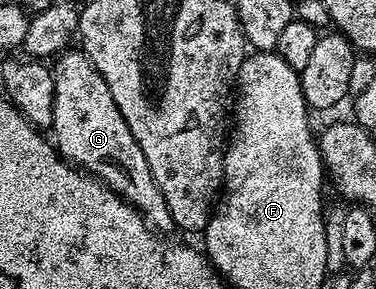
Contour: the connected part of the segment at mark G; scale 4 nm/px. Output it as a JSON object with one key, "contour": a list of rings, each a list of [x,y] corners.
{"contour":[[[63,52],[58,55],[54,63],[53,73],[55,76],[55,99],[53,100],[53,120],[51,121],[50,133],[55,133],[53,145],[59,151],[62,158],[70,160],[81,170],[86,170],[94,178],[107,185],[115,194],[122,196],[129,205],[135,207],[147,225],[156,232],[171,230],[173,223],[167,210],[165,197],[161,194],[161,188],[153,180],[153,172],[149,172],[149,160],[145,160],[145,152],[141,152],[141,144],[129,132],[129,124],[125,124],[125,116],[121,116],[121,108],[117,108],[117,100],[113,100],[113,92],[109,92],[109,84],[97,72],[97,68],[88,60],[82,52]]]}

